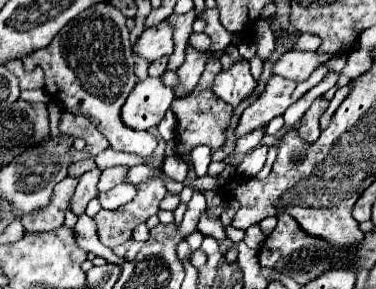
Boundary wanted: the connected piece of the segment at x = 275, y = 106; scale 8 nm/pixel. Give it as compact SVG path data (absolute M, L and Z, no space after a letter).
M318 67L308 81L288 81L284 77L272 75L264 87L264 91L254 99L254 103L244 109L238 127L234 129L236 139L244 137L256 129L262 129L272 121L274 117L282 115L296 99L300 99L308 89L312 89L322 77L326 75L328 67Z

